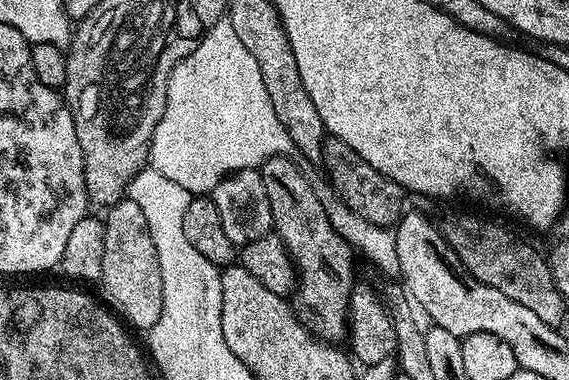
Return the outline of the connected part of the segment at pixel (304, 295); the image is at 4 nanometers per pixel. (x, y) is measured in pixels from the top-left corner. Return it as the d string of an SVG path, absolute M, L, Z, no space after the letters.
M273 156L261 165L259 171L263 178L263 190L267 190L267 202L271 202L271 218L273 219L272 231L283 242L288 250L289 257L293 260L293 267L297 269L297 286L295 289L295 311L297 317L306 324L321 340L341 342L346 339L349 327L349 299L353 293L355 277L353 277L353 259L355 253L331 226L319 198L315 198L313 187L300 167L287 156Z

